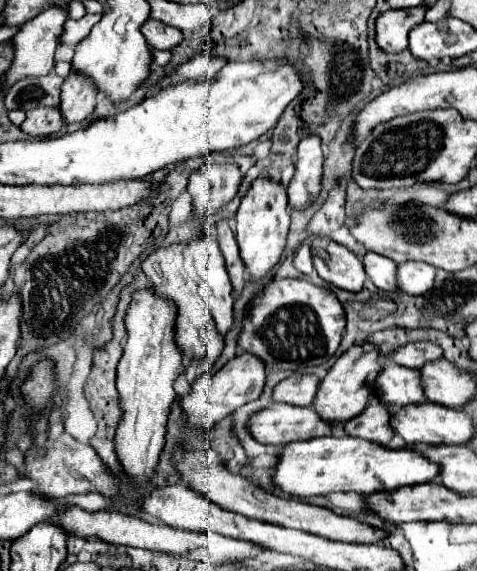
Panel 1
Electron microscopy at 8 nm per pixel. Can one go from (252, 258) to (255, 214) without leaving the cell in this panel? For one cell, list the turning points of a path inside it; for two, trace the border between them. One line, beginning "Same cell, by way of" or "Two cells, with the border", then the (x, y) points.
Same cell, by way of (258, 236)

